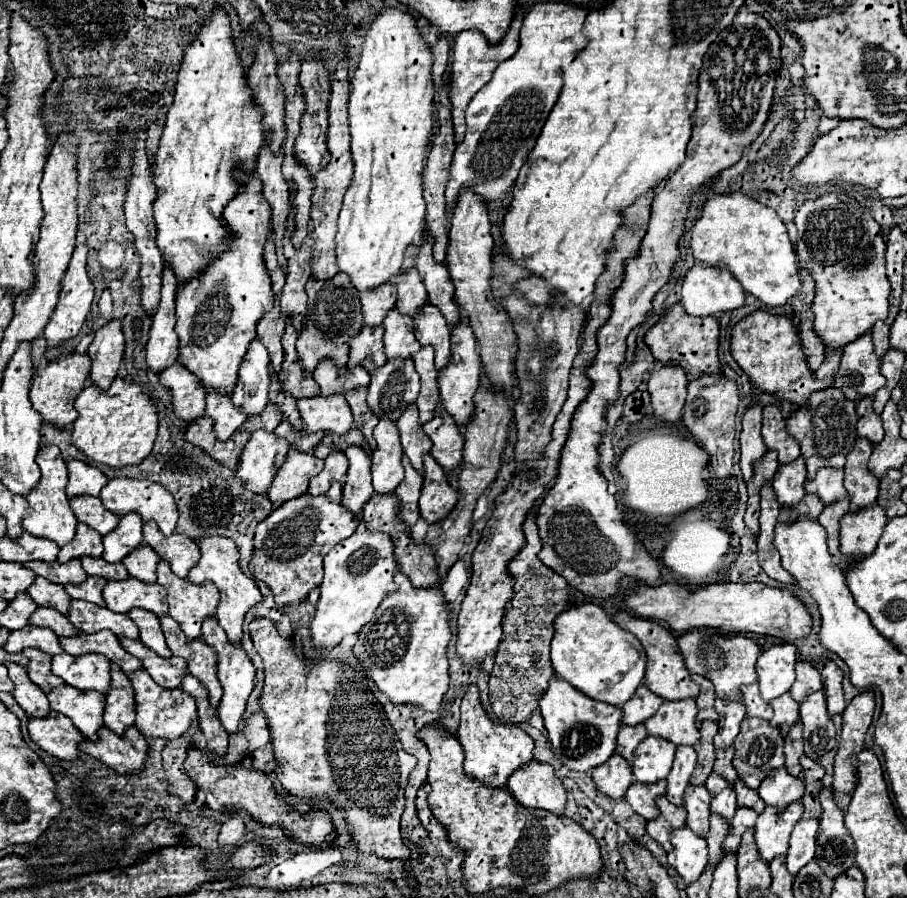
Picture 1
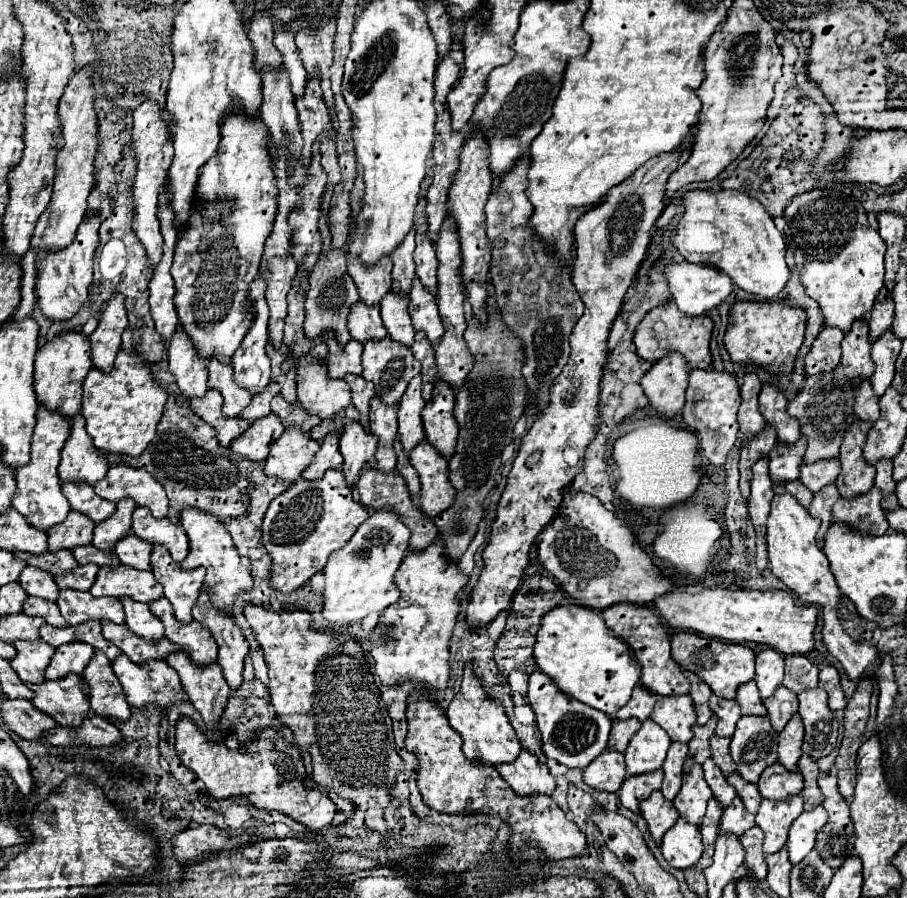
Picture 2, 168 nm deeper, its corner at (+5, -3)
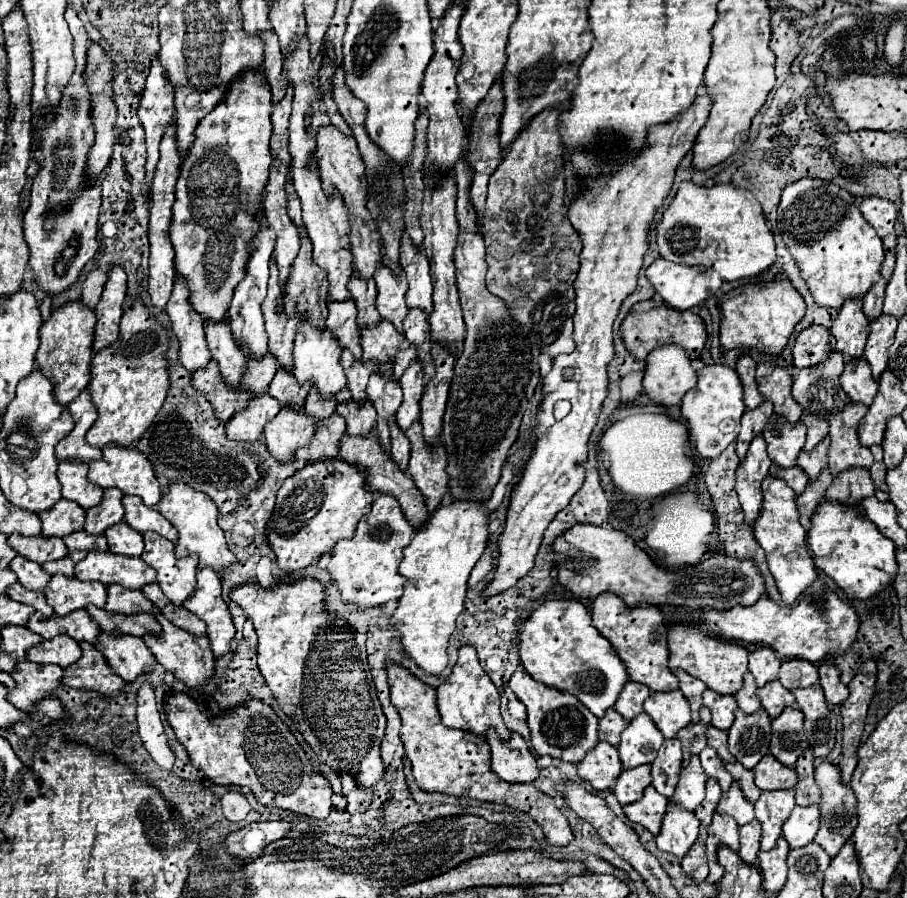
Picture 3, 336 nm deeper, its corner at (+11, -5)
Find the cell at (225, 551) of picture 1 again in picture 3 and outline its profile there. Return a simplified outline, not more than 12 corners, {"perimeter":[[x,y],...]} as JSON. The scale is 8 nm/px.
{"perimeter":[[170,483],[158,511],[178,529],[178,559],[238,565],[204,493]]}

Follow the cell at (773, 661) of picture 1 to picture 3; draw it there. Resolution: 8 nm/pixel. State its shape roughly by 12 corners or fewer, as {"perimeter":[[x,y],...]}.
{"perimeter":[[770,647],[750,653],[748,669],[762,687],[778,677],[782,659]]}

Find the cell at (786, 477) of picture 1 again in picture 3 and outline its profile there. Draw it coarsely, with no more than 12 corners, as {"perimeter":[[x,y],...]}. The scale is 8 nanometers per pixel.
{"perimeter":[[772,415],[762,435],[768,457],[782,469],[796,465],[806,441],[800,421]]}

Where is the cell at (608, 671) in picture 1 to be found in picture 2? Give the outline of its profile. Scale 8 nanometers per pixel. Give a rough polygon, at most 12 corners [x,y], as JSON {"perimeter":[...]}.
{"perimeter":[[588,607],[548,611],[534,659],[566,695],[614,717],[640,679]]}

